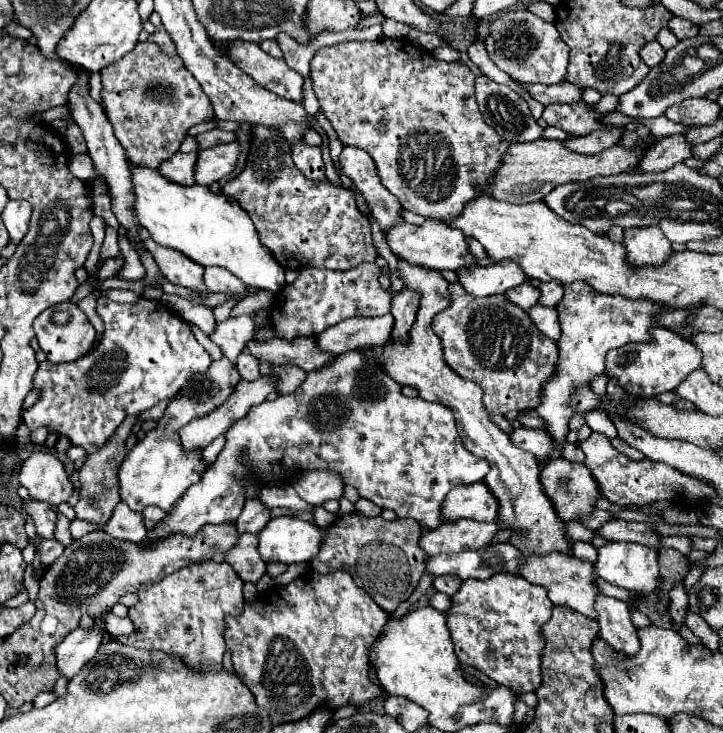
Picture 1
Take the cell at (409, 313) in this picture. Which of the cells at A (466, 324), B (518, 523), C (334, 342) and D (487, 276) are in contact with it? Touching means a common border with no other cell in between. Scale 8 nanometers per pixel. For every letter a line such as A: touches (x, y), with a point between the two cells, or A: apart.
A: apart
B: touches (415, 317)
C: touches (393, 325)
D: apart

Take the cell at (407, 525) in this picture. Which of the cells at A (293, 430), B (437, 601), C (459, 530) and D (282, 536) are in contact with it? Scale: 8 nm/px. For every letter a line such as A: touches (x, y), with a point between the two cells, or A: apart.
A: touches (411, 518)
B: apart
C: touches (421, 547)
D: touches (320, 546)

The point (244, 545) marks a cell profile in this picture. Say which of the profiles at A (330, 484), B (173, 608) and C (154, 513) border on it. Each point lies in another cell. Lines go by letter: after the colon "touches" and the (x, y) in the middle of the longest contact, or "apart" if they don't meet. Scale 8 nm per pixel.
A: apart
B: touches (234, 569)
C: apart

